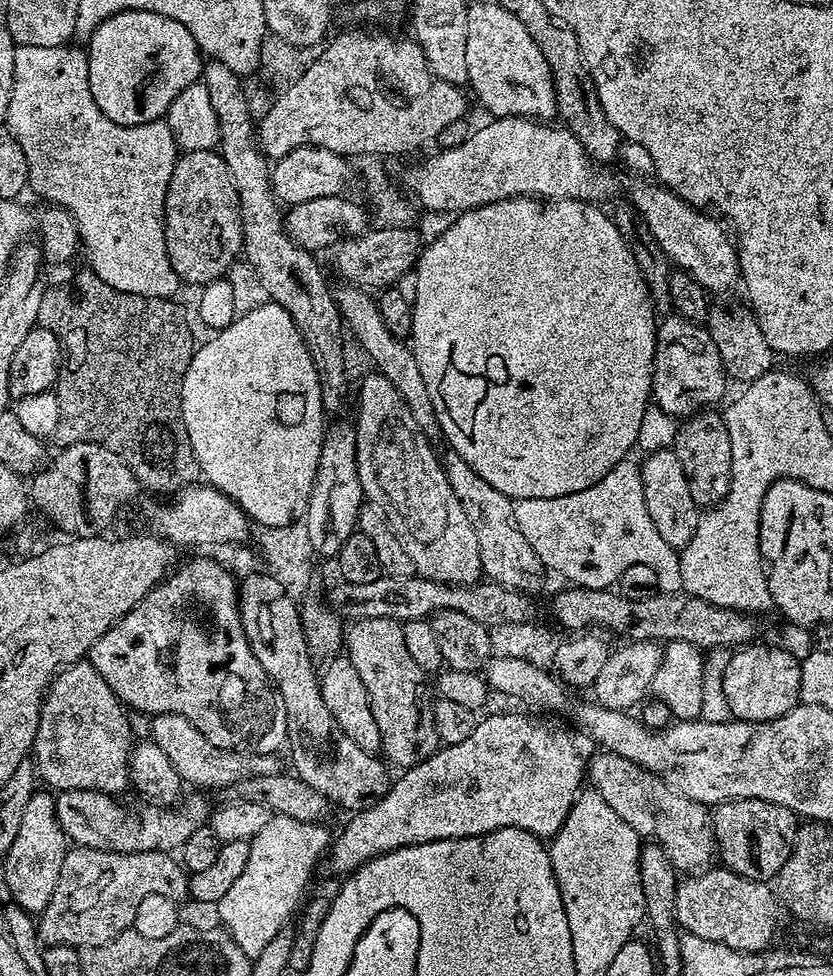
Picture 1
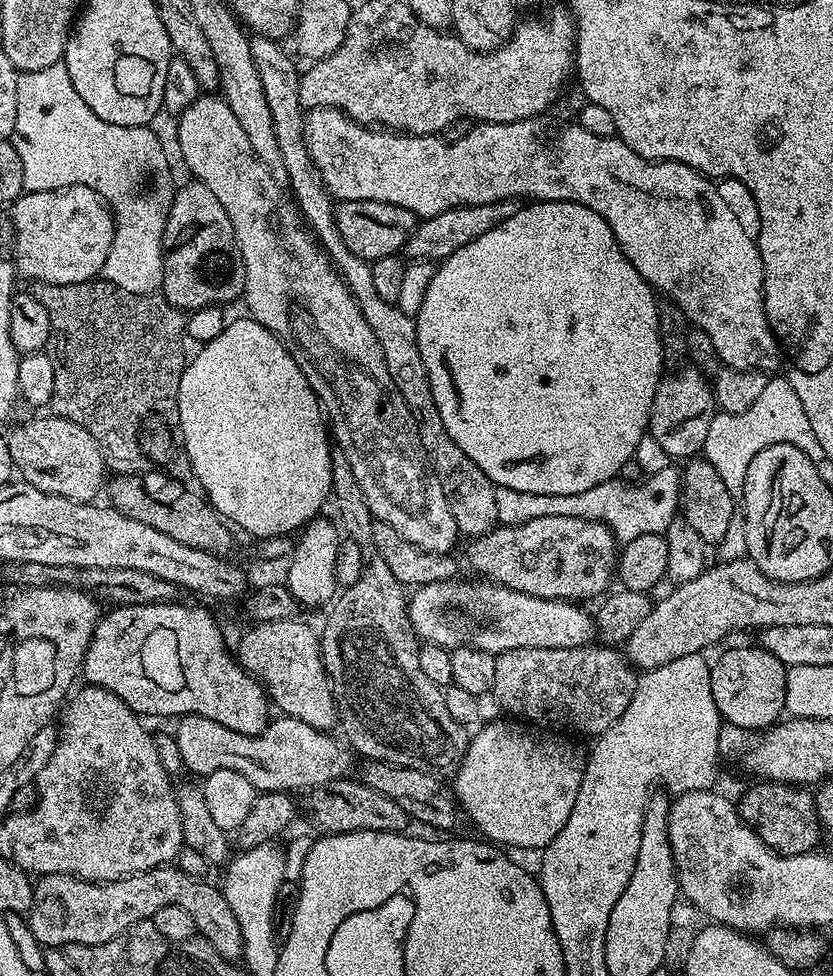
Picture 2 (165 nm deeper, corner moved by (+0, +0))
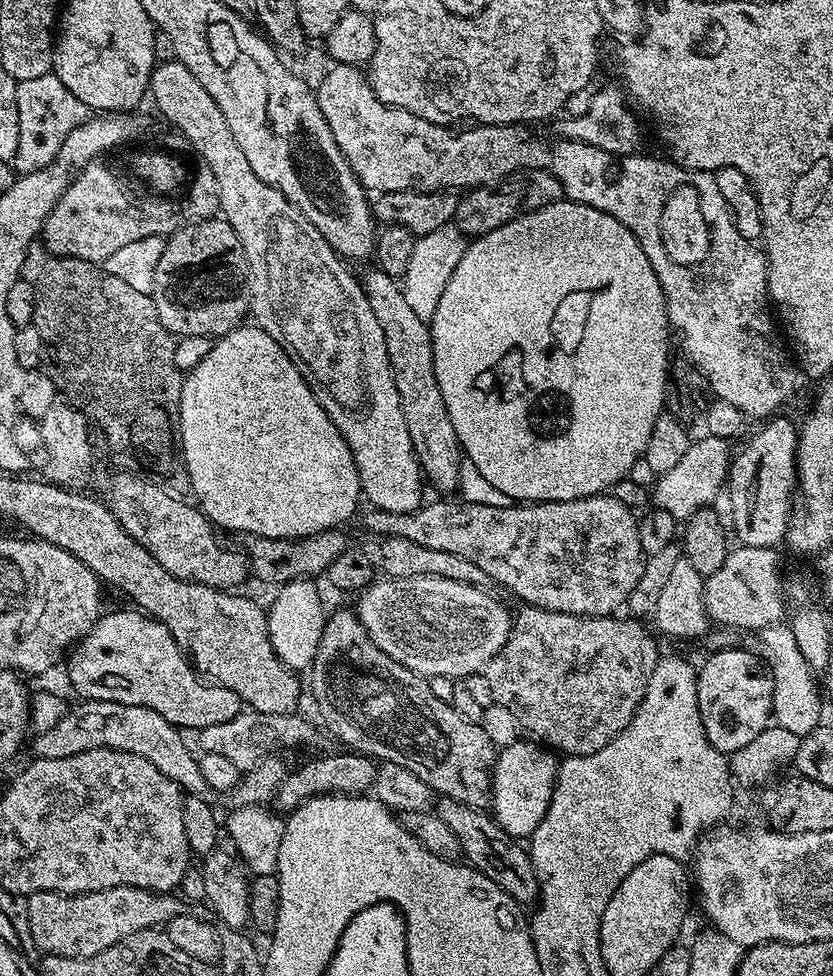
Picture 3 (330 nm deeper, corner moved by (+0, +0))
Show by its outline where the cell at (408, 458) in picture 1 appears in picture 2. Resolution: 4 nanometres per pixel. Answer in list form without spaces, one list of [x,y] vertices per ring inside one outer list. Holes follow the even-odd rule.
[[[201,94],[197,96],[196,101],[187,110],[179,113],[177,120],[180,121],[176,124],[176,140],[180,143],[180,156],[184,159],[185,166],[196,175],[193,177],[199,183],[206,186],[206,190],[210,190],[210,194],[214,194],[214,198],[218,198],[218,202],[222,202],[222,210],[226,210],[226,214],[236,231],[236,244],[240,248],[242,262],[246,270],[242,300],[246,305],[247,315],[262,326],[266,326],[266,330],[270,330],[287,346],[288,353],[294,358],[294,362],[298,362],[302,374],[310,382],[317,398],[320,399],[320,407],[330,425],[330,432],[335,443],[344,451],[346,458],[350,458],[350,470],[354,470],[354,478],[358,478],[358,486],[362,486],[362,494],[366,494],[366,506],[370,506],[375,519],[386,522],[386,526],[394,526],[394,530],[398,530],[398,534],[402,534],[402,538],[406,538],[406,542],[414,542],[414,546],[427,552],[451,553],[456,540],[458,541],[458,533],[454,514],[450,514],[450,502],[446,502],[446,494],[442,494],[442,482],[438,482],[436,472],[428,460],[428,452],[422,446],[418,426],[414,422],[402,394],[398,394],[398,386],[394,386],[394,378],[390,378],[390,370],[386,366],[382,346],[378,342],[374,330],[370,330],[370,326],[360,309],[360,303],[352,297],[351,290],[345,286],[343,276],[336,271],[327,253],[318,243],[316,236],[306,227],[306,221],[299,208],[290,199],[289,193],[285,189],[285,193],[280,189],[283,188],[281,181],[274,179],[271,170],[260,161],[258,154],[254,154],[254,146],[250,146],[250,138],[246,138],[246,130],[242,130],[238,118],[234,118],[234,110],[230,110],[223,95]]]

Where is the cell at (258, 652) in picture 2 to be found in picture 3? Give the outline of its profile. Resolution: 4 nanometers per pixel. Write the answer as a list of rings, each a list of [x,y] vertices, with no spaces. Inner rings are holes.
[[[12,478],[9,480],[12,480],[8,484],[9,518],[12,519],[18,527],[25,528],[25,530],[28,531],[25,533],[31,534],[35,539],[45,540],[54,546],[58,546],[62,550],[66,550],[70,554],[74,554],[74,558],[78,558],[78,562],[82,562],[86,565],[105,585],[113,584],[114,587],[125,592],[125,594],[136,603],[133,605],[135,605],[139,611],[151,616],[153,620],[162,621],[170,630],[174,642],[178,642],[180,651],[188,657],[193,669],[199,670],[201,673],[204,671],[205,674],[212,679],[209,681],[215,682],[219,687],[229,688],[231,692],[238,694],[240,701],[247,705],[253,712],[261,712],[262,714],[286,714],[287,716],[291,716],[299,709],[296,708],[300,704],[300,684],[296,681],[297,673],[293,671],[293,669],[285,666],[278,658],[278,654],[274,654],[274,646],[270,646],[270,638],[268,637],[268,617],[263,607],[260,609],[254,601],[247,600],[244,596],[236,596],[240,594],[232,590],[211,588],[210,586],[202,586],[201,584],[191,584],[185,580],[174,578],[174,574],[167,572],[137,540],[130,538],[130,534],[126,534],[126,530],[120,524],[120,519],[112,513],[111,508],[108,507],[103,499],[95,500],[92,496],[83,496],[85,494],[83,491],[65,488],[63,484],[50,484],[47,480],[41,480],[39,478]]]

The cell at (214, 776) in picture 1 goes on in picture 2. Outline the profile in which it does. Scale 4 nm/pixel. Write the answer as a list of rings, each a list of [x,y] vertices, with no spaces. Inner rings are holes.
[[[280,714],[277,717],[262,730],[262,734],[243,736],[238,730],[230,730],[210,718],[181,716],[174,735],[182,762],[189,773],[197,772],[200,778],[214,774],[214,770],[238,770],[238,774],[250,778],[257,793],[303,793],[343,780],[351,773],[348,771],[352,768],[353,753],[343,743],[340,745],[332,732],[320,732],[292,716]]]

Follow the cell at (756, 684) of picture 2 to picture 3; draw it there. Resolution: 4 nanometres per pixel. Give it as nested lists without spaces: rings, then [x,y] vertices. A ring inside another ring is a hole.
[[[744,646],[724,648],[721,652],[711,653],[709,660],[699,665],[696,681],[698,682],[698,708],[702,714],[702,726],[706,730],[706,738],[714,747],[725,754],[742,750],[749,742],[754,742],[758,734],[762,734],[773,723],[772,699],[774,698],[774,682],[772,671],[767,663],[759,660]]]

